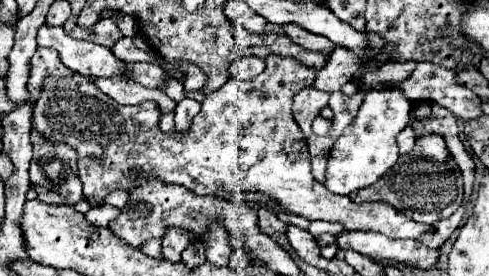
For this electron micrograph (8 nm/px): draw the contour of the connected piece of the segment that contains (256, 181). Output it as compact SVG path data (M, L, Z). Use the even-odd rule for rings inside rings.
M270 55L270 57L266 59L266 69L264 69L258 77L248 79L248 81L238 81L238 79L230 77L218 91L206 95L204 101L202 101L202 109L200 109L200 113L194 117L194 125L190 127L190 133L188 133L188 135L178 135L178 133L168 133L168 135L164 135L164 133L160 131L160 127L158 127L158 123L160 123L160 109L158 109L158 105L156 105L154 101L144 101L144 103L140 103L140 105L136 105L136 107L118 105L118 103L112 101L108 95L100 93L100 91L94 87L94 83L90 83L88 79L84 79L84 77L80 77L80 75L72 75L72 77L64 77L64 79L48 79L48 81L44 81L44 89L42 89L40 97L38 97L38 103L34 105L32 127L36 127L40 133L44 133L50 141L54 141L54 143L68 143L68 145L72 145L72 147L78 151L78 169L80 169L80 181L82 181L82 185L84 185L84 195L86 195L88 199L92 199L92 201L98 201L98 203L102 203L104 197L106 197L108 193L112 193L114 189L126 189L126 191L128 191L128 189L136 183L136 181L134 181L136 177L148 175L148 177L160 179L160 181L164 181L164 183L174 183L174 185L178 183L178 185L186 187L188 191L192 191L194 195L264 193L264 195L268 195L272 201L276 201L282 209L286 209L286 211L290 211L290 213L294 213L294 215L306 217L308 221L314 221L314 219L332 221L332 223L338 221L338 223L342 223L342 225L346 227L346 231L376 231L376 233L382 233L382 235L386 235L386 237L390 237L390 239L418 239L424 231L430 229L428 225L410 221L406 215L402 215L400 211L396 211L396 209L394 209L392 205L388 205L388 203L354 203L350 197L330 193L322 183L314 181L314 177L312 177L311 173L311 156L310 153L308 153L308 145L306 145L304 133L296 127L296 121L294 121L294 117L292 117L292 97L294 97L300 89L310 87L312 81L314 81L314 77L316 77L316 73L314 73L312 69L308 69L306 65L298 63L298 61L292 59L292 57Z

